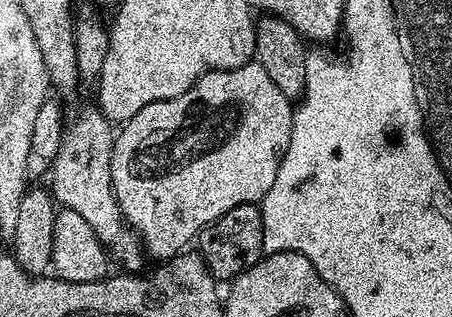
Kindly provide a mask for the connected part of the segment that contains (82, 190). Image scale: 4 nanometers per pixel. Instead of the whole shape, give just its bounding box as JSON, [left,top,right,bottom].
[48,107,140,270]

